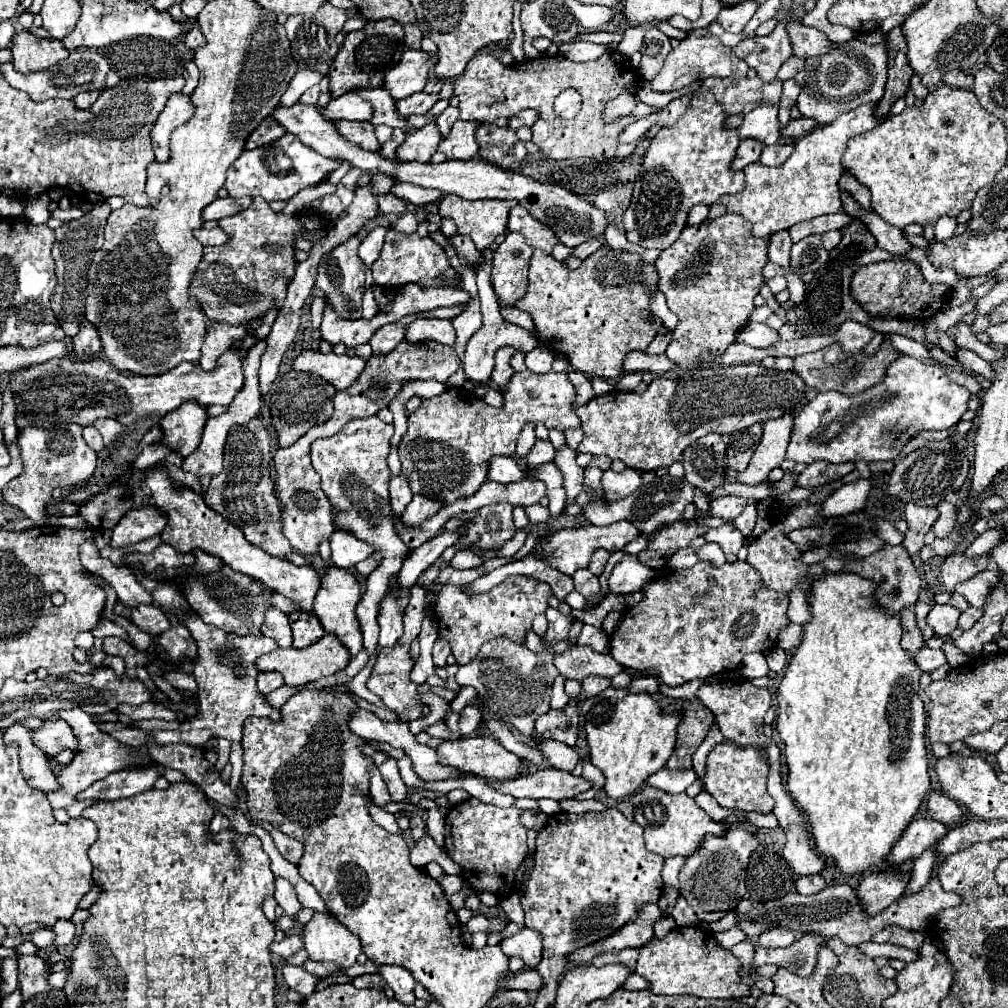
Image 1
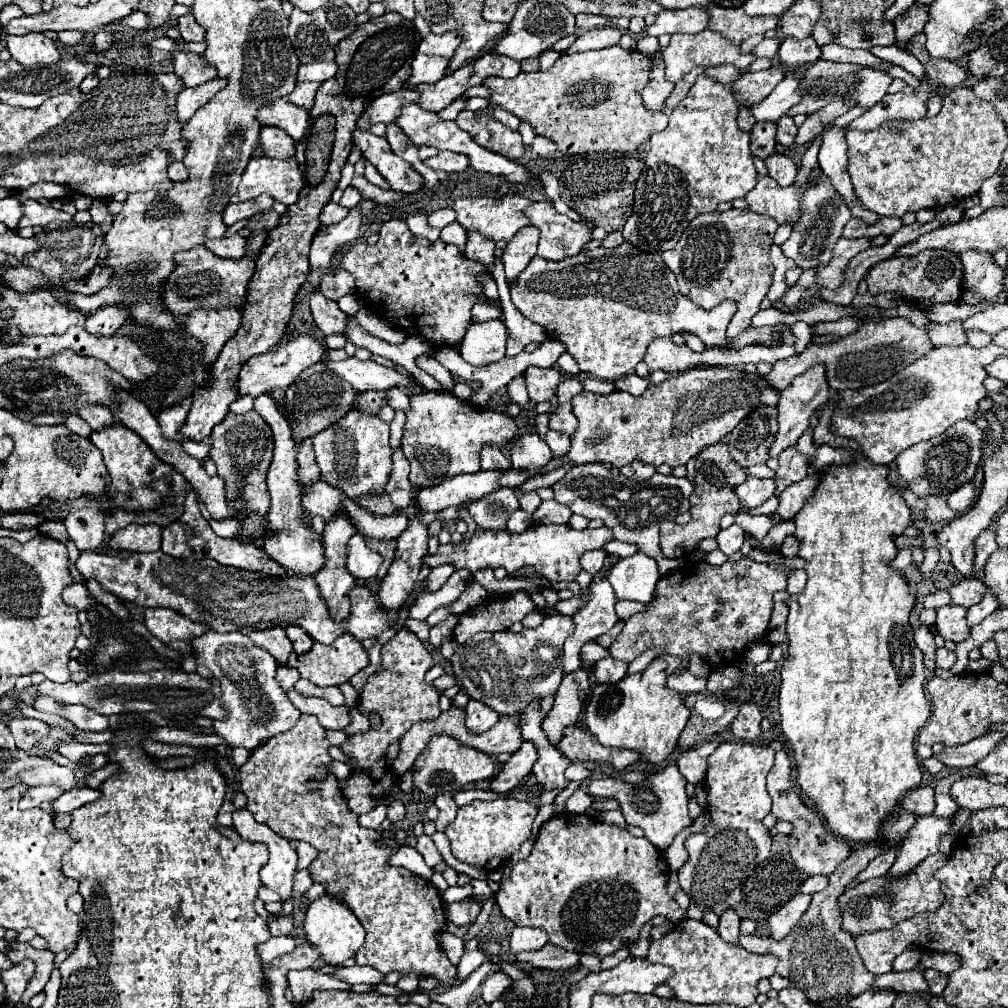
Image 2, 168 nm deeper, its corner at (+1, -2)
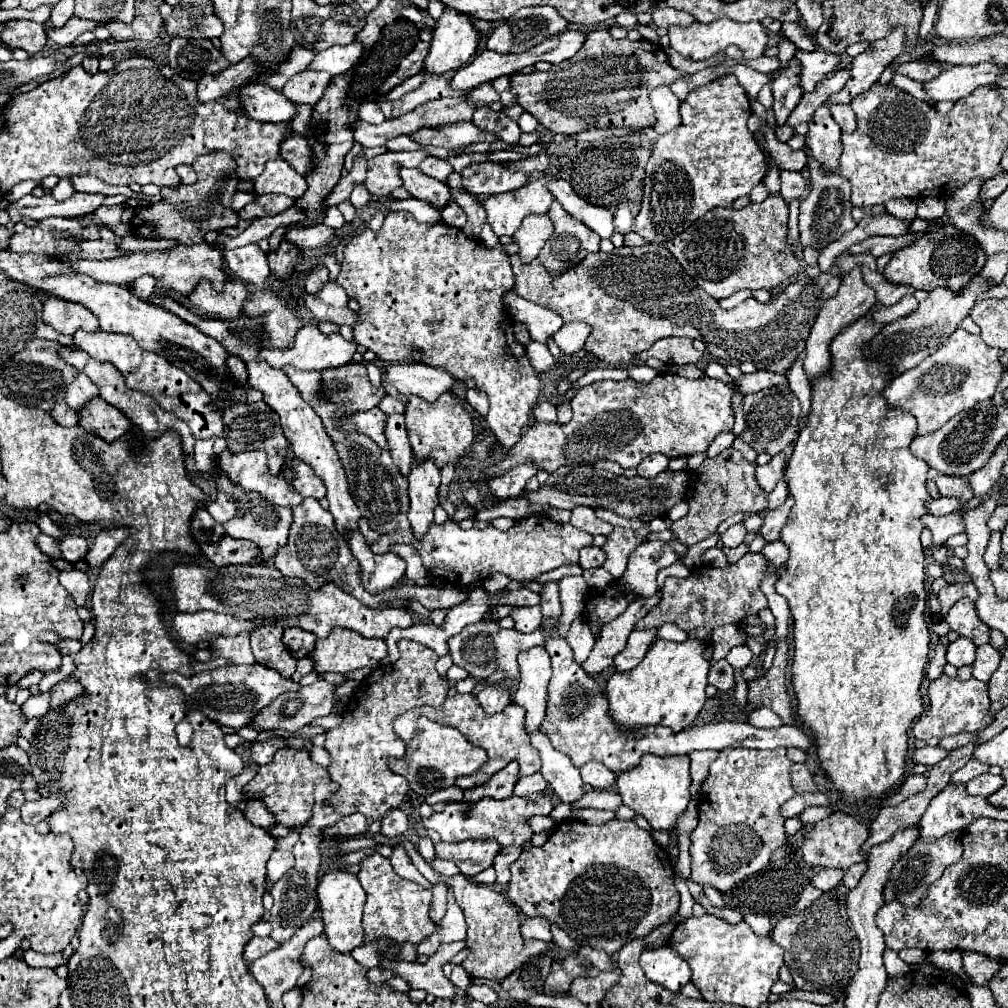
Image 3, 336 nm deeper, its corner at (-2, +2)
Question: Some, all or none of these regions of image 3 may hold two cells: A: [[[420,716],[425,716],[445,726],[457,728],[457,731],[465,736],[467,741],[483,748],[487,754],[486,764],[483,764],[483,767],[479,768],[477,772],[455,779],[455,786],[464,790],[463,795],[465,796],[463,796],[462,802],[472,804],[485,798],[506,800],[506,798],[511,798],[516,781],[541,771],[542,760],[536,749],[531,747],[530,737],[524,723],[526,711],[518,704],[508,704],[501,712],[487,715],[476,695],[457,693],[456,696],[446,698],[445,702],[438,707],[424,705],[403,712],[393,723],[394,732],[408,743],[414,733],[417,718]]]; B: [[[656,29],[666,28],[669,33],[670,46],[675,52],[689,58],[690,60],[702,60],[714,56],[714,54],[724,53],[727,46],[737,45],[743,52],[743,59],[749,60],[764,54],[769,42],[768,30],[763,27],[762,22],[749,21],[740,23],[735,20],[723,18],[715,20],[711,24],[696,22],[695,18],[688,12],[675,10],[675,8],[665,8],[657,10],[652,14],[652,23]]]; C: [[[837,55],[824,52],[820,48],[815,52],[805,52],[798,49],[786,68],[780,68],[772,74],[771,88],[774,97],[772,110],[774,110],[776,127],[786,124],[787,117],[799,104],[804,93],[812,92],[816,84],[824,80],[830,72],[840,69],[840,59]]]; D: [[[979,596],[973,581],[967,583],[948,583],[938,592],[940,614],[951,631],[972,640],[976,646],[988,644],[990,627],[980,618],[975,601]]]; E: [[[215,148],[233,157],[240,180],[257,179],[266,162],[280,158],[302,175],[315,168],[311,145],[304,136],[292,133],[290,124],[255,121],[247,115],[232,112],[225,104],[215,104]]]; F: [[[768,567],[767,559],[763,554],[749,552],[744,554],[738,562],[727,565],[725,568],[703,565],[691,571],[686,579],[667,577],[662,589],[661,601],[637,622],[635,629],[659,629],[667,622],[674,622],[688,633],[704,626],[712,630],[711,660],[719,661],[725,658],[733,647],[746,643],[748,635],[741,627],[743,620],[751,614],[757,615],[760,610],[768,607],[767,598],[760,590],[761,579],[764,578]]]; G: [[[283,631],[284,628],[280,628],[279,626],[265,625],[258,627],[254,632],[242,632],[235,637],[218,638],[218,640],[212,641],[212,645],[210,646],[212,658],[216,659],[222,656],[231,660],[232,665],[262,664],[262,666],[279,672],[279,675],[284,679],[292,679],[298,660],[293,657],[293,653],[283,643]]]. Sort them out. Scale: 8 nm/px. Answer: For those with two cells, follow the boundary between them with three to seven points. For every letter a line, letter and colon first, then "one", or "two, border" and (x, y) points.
A: two, border (517, 780), (517, 762), (511, 760), (485, 783), (464, 790)
B: two, border (695, 21), (689, 25), (674, 24), (667, 28)
C: two, border (794, 56), (799, 64), (799, 85), (804, 92)
D: two, border (974, 601), (965, 596), (961, 597), (943, 617)
E: two, border (291, 133), (279, 145), (279, 155), (281, 157)
F: two, border (740, 623), (725, 623), (712, 630)
G: two, border (250, 633), (249, 647), (256, 663)

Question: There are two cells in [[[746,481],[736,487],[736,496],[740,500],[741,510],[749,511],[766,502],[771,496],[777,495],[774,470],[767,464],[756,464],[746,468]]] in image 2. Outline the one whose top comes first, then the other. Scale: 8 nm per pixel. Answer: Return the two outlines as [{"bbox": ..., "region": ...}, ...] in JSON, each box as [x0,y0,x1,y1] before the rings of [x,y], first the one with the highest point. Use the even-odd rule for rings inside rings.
[{"bbox":[745,464,776,479],"region":[[[756,464],[756,466],[751,466],[750,468],[746,468],[745,472],[747,475],[756,476],[759,478],[771,478],[775,479],[776,472],[771,470],[767,464]]]},{"bbox":[736,475,777,511],"region":[[[747,475],[746,481],[736,487],[736,496],[740,500],[741,510],[749,511],[777,495],[776,490],[775,479]]]}]

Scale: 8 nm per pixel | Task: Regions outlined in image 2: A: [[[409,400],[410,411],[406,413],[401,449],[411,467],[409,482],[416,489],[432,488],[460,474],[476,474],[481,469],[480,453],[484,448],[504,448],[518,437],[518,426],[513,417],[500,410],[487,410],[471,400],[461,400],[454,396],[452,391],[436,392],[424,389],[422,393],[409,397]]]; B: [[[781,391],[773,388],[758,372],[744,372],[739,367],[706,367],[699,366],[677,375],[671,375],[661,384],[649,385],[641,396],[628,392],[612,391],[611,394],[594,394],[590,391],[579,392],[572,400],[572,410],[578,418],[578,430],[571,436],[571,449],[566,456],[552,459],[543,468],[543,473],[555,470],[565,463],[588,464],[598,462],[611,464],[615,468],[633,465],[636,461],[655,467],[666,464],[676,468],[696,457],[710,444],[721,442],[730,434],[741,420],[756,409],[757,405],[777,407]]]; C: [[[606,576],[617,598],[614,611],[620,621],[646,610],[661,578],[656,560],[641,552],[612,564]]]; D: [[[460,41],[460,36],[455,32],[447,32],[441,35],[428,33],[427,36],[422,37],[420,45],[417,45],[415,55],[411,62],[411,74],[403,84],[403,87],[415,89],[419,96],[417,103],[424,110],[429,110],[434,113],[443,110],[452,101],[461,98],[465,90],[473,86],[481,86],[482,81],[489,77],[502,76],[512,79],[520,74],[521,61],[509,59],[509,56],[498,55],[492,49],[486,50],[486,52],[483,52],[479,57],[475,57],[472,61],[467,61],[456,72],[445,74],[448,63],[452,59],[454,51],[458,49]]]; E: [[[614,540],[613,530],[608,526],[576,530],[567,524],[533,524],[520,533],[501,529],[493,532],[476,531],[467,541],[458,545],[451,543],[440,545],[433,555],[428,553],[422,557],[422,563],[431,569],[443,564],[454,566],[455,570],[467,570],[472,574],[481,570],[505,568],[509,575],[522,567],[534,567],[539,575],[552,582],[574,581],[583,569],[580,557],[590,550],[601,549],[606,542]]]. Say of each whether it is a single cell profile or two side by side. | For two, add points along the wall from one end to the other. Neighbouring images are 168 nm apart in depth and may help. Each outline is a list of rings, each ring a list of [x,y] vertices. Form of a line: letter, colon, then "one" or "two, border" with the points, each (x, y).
A: one
B: one
C: two, border (617, 600), (634, 599), (646, 604)
D: two, border (445, 74), (436, 81), (419, 83), (413, 87)
E: one

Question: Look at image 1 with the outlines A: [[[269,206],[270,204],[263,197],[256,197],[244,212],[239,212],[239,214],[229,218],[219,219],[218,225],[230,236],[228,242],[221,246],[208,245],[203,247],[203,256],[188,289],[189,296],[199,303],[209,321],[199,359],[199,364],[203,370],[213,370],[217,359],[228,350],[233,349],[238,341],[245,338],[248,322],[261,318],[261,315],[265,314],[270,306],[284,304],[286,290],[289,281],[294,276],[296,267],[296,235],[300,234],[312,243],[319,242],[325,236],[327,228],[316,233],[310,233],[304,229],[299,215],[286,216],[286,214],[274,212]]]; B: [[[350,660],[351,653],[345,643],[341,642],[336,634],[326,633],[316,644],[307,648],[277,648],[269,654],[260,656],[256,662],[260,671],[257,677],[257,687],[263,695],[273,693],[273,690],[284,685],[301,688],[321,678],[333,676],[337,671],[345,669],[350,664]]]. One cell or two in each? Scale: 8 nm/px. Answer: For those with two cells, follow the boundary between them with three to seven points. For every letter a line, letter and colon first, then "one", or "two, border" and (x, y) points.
A: two, border (209, 322), (211, 320), (226, 321), (229, 324), (245, 326)
B: two, border (260, 671), (277, 671), (282, 676), (285, 684)

